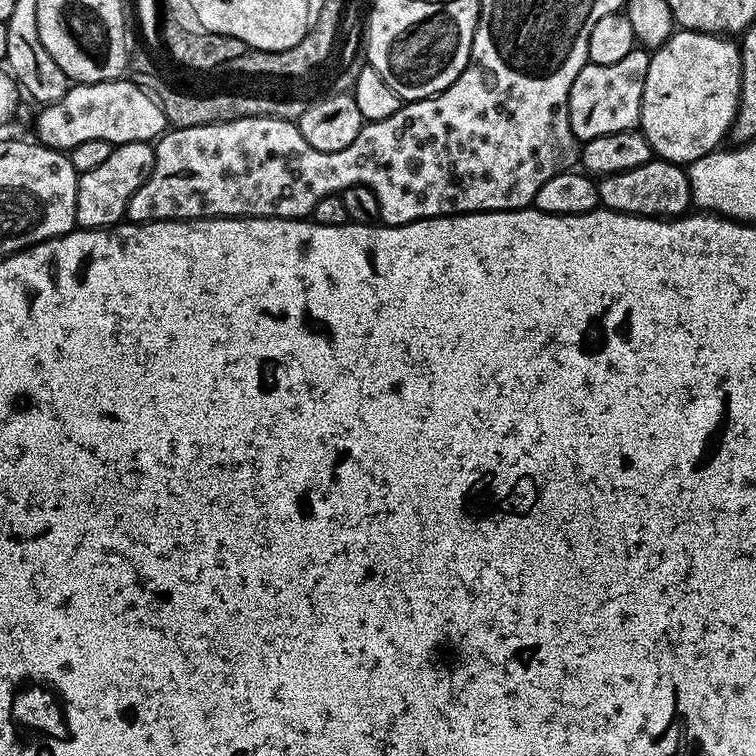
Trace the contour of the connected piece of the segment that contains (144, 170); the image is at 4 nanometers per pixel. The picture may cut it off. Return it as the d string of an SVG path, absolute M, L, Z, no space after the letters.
M130 142L113 147L110 158L94 170L79 173L76 182L76 222L80 228L111 228L125 219L132 195L142 186L154 166L156 149L148 142Z

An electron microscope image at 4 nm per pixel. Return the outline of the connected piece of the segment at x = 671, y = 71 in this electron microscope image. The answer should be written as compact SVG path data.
M687 30L673 31L672 36L661 48L655 49L649 55L648 69L646 70L646 82L642 86L642 106L640 107L640 123L638 128L649 142L653 153L659 159L668 160L672 164L687 166L693 164L698 158L702 158L706 154L716 151L725 143L726 137L732 131L732 123L736 117L738 110L738 102L740 101L740 75L742 74L742 66L740 65L740 50L735 43L731 44L731 39L725 38L720 34L710 32L689 32Z

